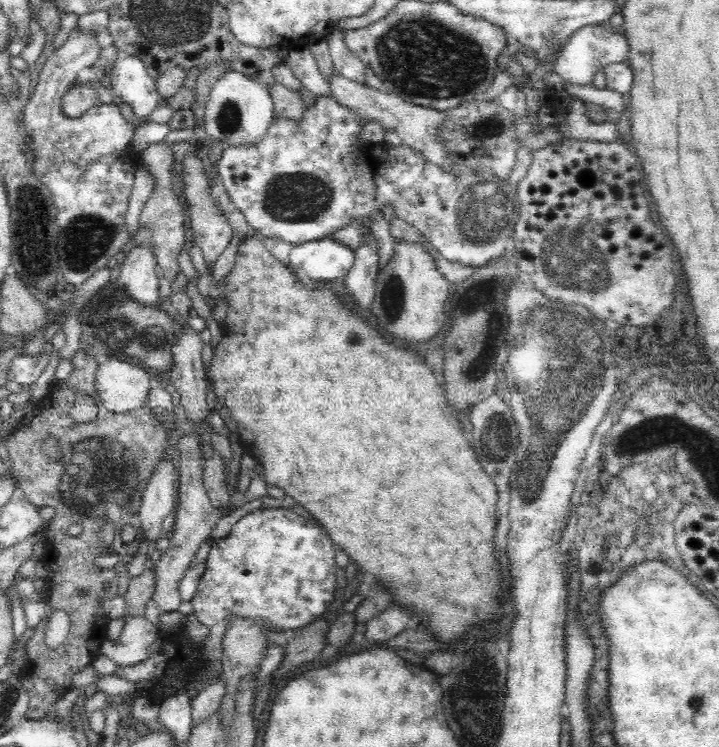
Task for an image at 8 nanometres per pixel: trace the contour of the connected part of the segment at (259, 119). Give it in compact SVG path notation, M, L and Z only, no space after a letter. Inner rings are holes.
M229 70L224 73L213 84L209 99L206 105L203 106L206 114L205 117L205 132L207 134L207 143L222 142L223 148L249 146L261 142L262 136L269 130L270 123L273 122L273 102L268 89L263 84L254 82L254 79L247 77L241 72Z

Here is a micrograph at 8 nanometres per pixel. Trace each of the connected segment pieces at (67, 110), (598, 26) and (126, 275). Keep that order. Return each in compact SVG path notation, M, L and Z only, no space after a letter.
M75 79L68 84L68 90L62 98L62 116L68 119L78 118L98 104L100 104L98 95L90 83Z
M610 20L596 22L580 28L570 34L561 51L558 53L553 70L562 76L567 83L590 84L595 72L603 69L606 65L622 64L626 62L629 54L629 44L625 35L621 35L610 24Z
M134 245L121 264L119 284L138 303L159 308L160 280L156 255L149 246Z

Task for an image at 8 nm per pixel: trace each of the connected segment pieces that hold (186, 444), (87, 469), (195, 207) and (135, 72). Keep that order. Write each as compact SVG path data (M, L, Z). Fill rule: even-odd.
M198 432L184 436L182 440L178 440L177 446L180 455L180 468L177 471L179 475L179 487L177 489L179 503L174 510L175 525L170 532L169 539L171 543L168 549L162 552L161 559L155 562L154 581L155 589L153 598L158 603L160 612L174 612L181 608L182 597L180 596L179 583L189 570L190 563L198 552L202 542L210 537L212 528L216 526L218 520L235 511L237 508L242 508L247 502L252 499L262 498L266 496L266 483L264 476L259 474L250 479L248 491L243 494L238 489L234 490L233 498L229 505L226 506L228 510L214 508L210 504L210 499L206 496L206 489L202 480L202 451L201 436Z
M79 348L70 361L70 376L59 382L60 388L52 388L38 403L19 413L16 432L5 443L12 460L12 472L20 480L26 498L34 506L52 506L56 510L56 515L46 522L44 528L41 561L48 577L41 586L48 594L46 619L57 610L66 612L70 617L66 644L54 650L44 645L46 619L35 626L34 633L26 642L27 660L20 672L20 679L29 694L25 716L30 720L51 716L55 702L73 689L72 676L94 660L98 643L105 638L108 622L102 612L102 604L117 594L120 574L126 571L139 550L139 508L143 492L157 464L170 461L167 452L170 431L161 425L151 408L145 405L122 414L110 412L100 403L97 394L95 376L100 359ZM78 390L92 396L98 406L96 418L88 424L76 422L68 416L68 408L74 406L74 396ZM50 438L59 442L61 455L56 462L49 460L42 451L44 442ZM107 522L114 526L112 546L104 545L98 537ZM72 524L82 526L78 536L68 533ZM124 524L138 528L138 535L131 543L123 543L119 537ZM114 553L122 556L119 564L112 568L95 564L99 556ZM104 582L113 585L111 592L101 589Z
M189 155L184 158L184 170L182 170L182 180L186 184L184 192L184 202L190 206L190 228L192 228L191 240L200 246L206 264L212 268L218 256L224 252L226 246L232 238L232 228L228 220L222 216L222 212L216 210L212 201L210 175L203 167L203 162L196 155Z
M126 55L117 57L111 72L110 90L114 98L116 98L117 102L129 104L136 117L139 117L140 119L144 119L145 117L147 117L149 122L150 114L152 114L152 112L156 110L155 108L161 101L161 96L159 95L156 86L156 80L151 77L148 72L146 72L145 64L142 62L142 60L138 59L137 56Z

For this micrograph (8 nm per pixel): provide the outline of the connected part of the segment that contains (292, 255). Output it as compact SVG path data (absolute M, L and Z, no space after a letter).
M326 237L296 245L289 253L290 270L302 283L328 282L344 278L355 263L352 249Z

